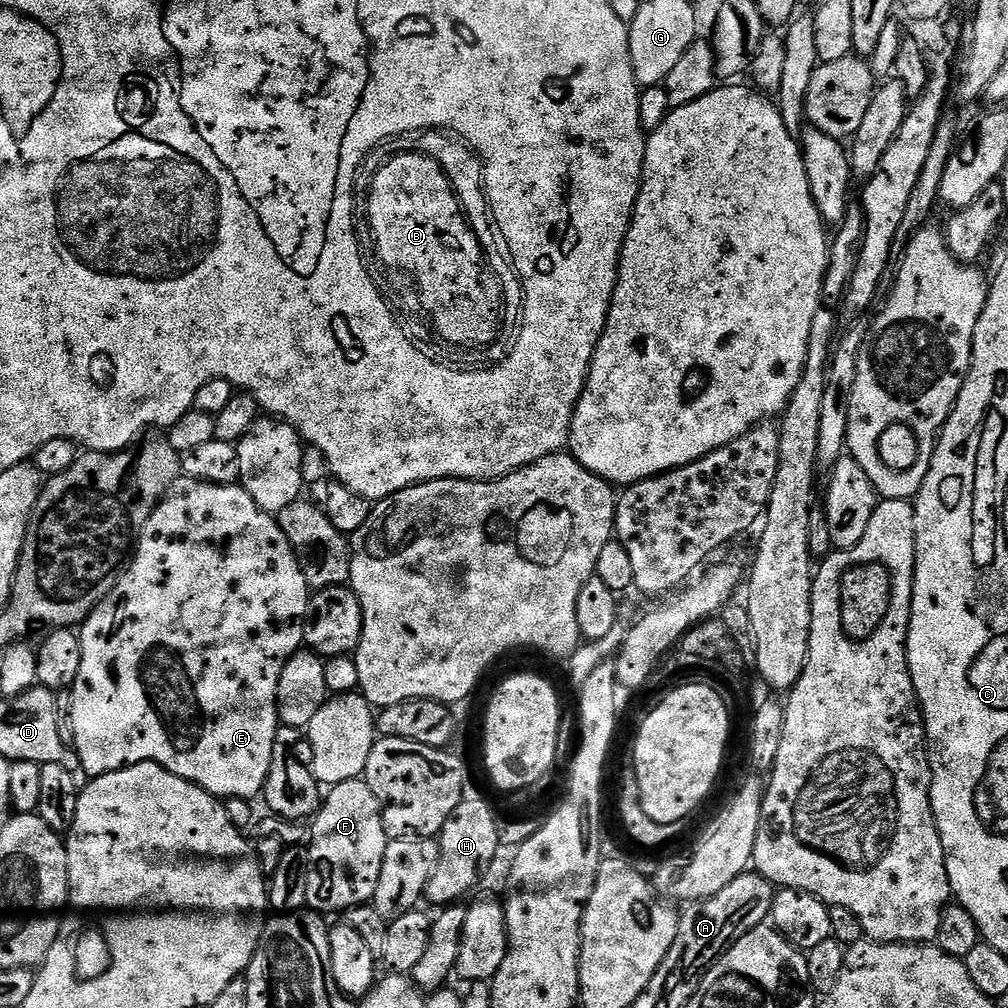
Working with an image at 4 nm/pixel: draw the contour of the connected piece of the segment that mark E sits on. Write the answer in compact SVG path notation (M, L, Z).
M181 475L153 510L146 526L140 532L134 555L126 571L117 579L110 594L89 614L79 629L82 646L82 666L78 666L78 678L72 683L72 735L71 747L80 760L80 768L92 778L105 776L128 767L129 764L157 764L170 774L178 774L191 784L197 784L211 796L229 800L259 797L270 774L272 755L276 745L276 733L282 725L276 709L278 682L286 662L304 644L304 615L308 613L310 589L300 569L298 558L282 534L280 524L271 512L264 512L250 498L239 483L200 484Z

